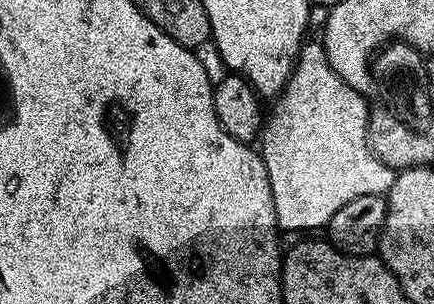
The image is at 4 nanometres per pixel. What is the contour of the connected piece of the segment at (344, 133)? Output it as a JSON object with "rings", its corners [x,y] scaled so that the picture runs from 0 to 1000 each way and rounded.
{"rings":[[[705,132],[694,155],[694,178],[684,184],[684,204],[675,224],[675,240],[666,253],[666,266],[657,276],[657,296],[643,309],[636,329],[638,349],[629,359],[629,375],[618,375],[615,395],[606,411],[606,434],[597,454],[597,500],[601,520],[611,530],[615,549],[615,576],[620,579],[620,612],[629,632],[629,664],[634,668],[634,707],[638,711],[638,750],[666,766],[694,766],[684,773],[703,773],[710,753],[747,757],[758,737],[758,724],[772,707],[772,694],[781,694],[781,681],[800,681],[800,668],[809,668],[809,655],[827,655],[827,641],[887,641],[894,638],[896,618],[906,612],[910,559],[896,543],[885,543],[859,493],[850,484],[850,378],[855,345],[841,336],[843,322],[829,306],[790,273],[790,260],[781,260],[781,247],[772,247],[772,234],[763,220],[763,207],[753,207],[753,168],[747,145],[737,132]]]}

